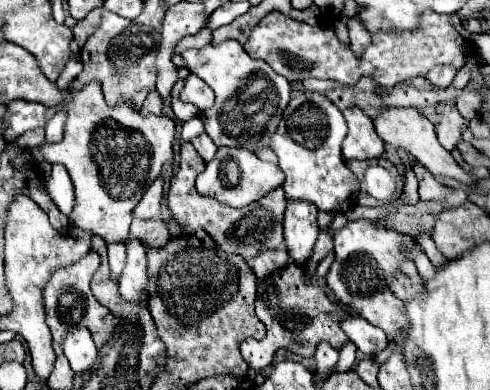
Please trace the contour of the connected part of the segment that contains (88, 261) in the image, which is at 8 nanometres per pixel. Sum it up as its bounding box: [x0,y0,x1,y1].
[44,251,122,355]

